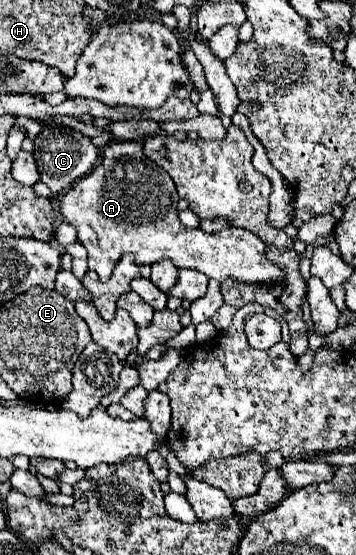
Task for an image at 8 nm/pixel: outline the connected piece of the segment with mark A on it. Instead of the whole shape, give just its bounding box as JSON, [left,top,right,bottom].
[61,141,285,285]

